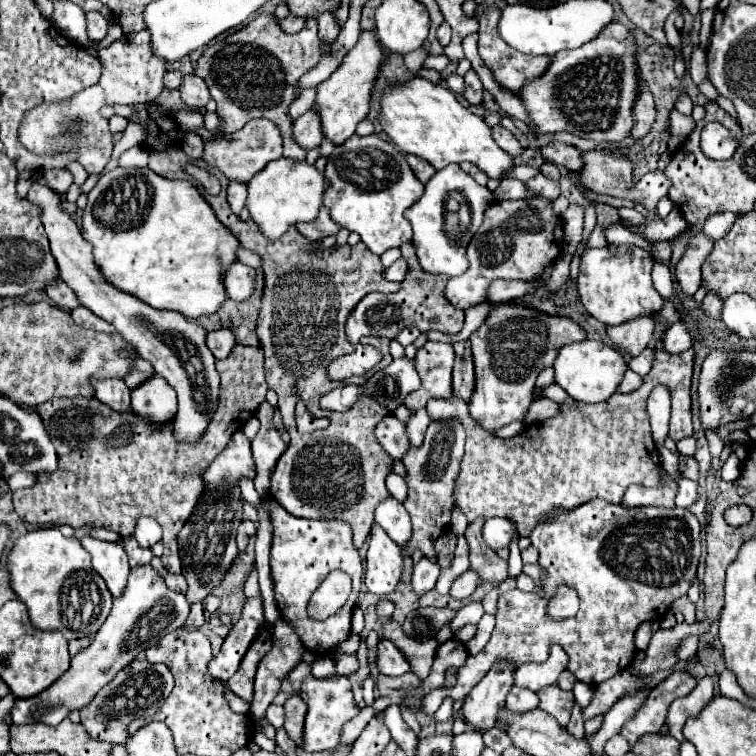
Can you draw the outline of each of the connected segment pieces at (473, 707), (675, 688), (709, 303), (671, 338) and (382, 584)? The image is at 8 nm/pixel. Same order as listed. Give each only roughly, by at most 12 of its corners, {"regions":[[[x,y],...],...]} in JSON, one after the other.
{"regions":[[[500,661],[468,693],[462,717],[478,733],[496,725],[514,669]],[[672,673],[628,721],[620,735],[634,747],[658,733],[670,703],[686,697],[696,679]],[[706,293],[702,301],[704,315],[718,319],[722,299]],[[684,321],[672,323],[662,341],[664,351],[682,353],[692,347]],[[372,525],[364,583],[386,597],[402,577],[402,549]]]}

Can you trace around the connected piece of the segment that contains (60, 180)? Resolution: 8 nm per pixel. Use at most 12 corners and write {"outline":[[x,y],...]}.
{"outline":[[42,171],[36,181],[48,185],[58,195],[66,195],[72,185],[72,173]]}

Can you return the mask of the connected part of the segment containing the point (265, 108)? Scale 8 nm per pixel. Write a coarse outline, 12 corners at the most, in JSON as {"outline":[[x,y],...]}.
{"outline":[[260,15],[210,45],[194,73],[224,123],[266,117],[304,161],[288,107],[322,57],[316,21],[288,35]]}

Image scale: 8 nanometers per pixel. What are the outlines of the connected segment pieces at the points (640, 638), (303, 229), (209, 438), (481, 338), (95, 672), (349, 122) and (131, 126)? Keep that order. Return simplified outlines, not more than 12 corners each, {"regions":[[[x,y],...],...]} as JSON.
{"regions":[[[646,621],[638,627],[636,649],[644,651],[648,647],[654,621]],[[326,207],[316,221],[296,225],[312,241],[336,235],[340,225],[330,219]],[[236,345],[196,445],[98,399],[36,407],[60,469],[12,493],[32,525],[178,531],[202,471],[266,399],[264,353]],[[496,307],[470,337],[470,415],[524,421],[538,373],[584,339],[566,317]],[[152,565],[90,647],[44,693],[16,699],[14,723],[58,725],[148,645],[184,627],[190,605]],[[370,31],[318,85],[322,131],[336,145],[368,117],[388,53]],[[129,122],[112,151],[117,159],[129,148],[145,141],[141,124]]]}

